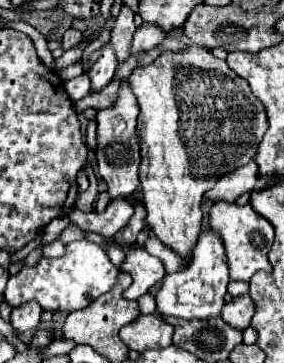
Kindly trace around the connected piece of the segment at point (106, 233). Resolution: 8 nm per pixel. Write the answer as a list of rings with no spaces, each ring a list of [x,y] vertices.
[[[115,199],[105,209],[105,213],[97,213],[97,211],[83,213],[79,209],[73,209],[69,213],[69,219],[71,223],[79,225],[83,231],[93,231],[93,233],[99,233],[101,237],[113,237],[119,229],[127,225],[131,215],[133,215],[131,203],[127,199]]]

